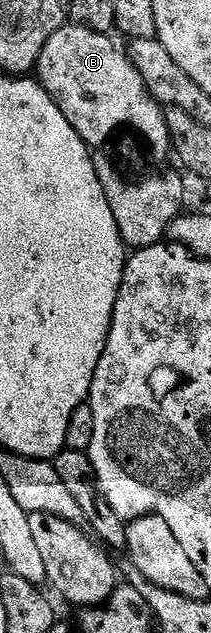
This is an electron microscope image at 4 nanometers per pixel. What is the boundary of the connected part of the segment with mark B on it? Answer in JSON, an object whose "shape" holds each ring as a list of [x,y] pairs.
{"shape":[[[81,21],[66,22],[58,31],[51,33],[47,45],[43,45],[43,53],[35,68],[36,78],[52,92],[69,116],[73,128],[81,134],[82,141],[89,144],[90,148],[97,149],[100,143],[108,141],[109,134],[116,127],[126,123],[133,130],[134,136],[123,136],[122,145],[129,151],[138,151],[139,154],[146,155],[153,163],[161,163],[165,154],[170,154],[171,151],[171,136],[165,120],[165,111],[153,100],[154,92],[141,75],[140,68],[133,63],[130,52],[126,48],[124,51],[111,36],[104,35],[101,31],[104,30],[94,29]]]}

